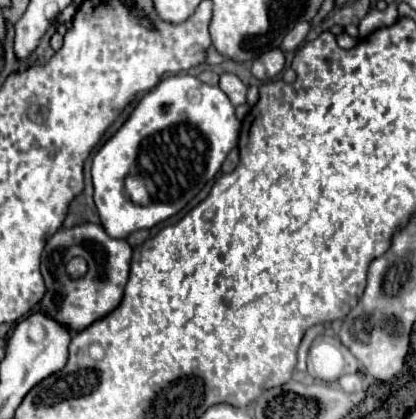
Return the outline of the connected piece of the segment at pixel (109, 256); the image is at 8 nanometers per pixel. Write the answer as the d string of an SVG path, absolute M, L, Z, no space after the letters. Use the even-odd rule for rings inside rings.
M80 224L72 228L60 228L44 246L42 252L42 276L46 282L46 294L42 298L44 312L54 320L66 324L72 332L80 332L92 322L112 312L124 294L128 282L132 248L126 240L110 238L98 224ZM72 256L82 256L88 262L88 274L80 280L70 280L66 264Z

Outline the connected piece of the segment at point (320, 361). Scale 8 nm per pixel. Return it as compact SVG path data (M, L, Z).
M318 336L308 352L308 374L316 380L334 382L344 374L358 372L358 360L340 344L338 338Z

